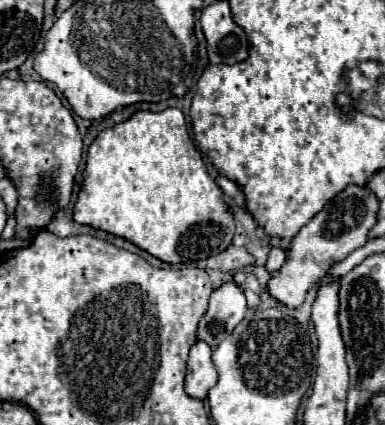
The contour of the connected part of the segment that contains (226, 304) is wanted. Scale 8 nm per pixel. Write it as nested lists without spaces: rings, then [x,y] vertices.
[[[224,284],[214,290],[206,314],[198,324],[198,340],[216,348],[246,316],[246,298],[238,284]]]

